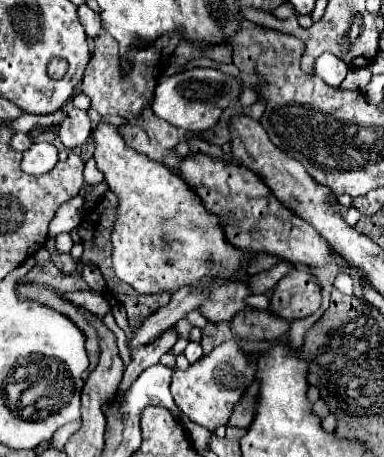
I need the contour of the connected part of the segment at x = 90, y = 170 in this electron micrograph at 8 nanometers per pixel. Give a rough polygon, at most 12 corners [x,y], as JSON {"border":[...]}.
{"border":[[93,158],[85,162],[85,184],[103,182],[103,172]]}

